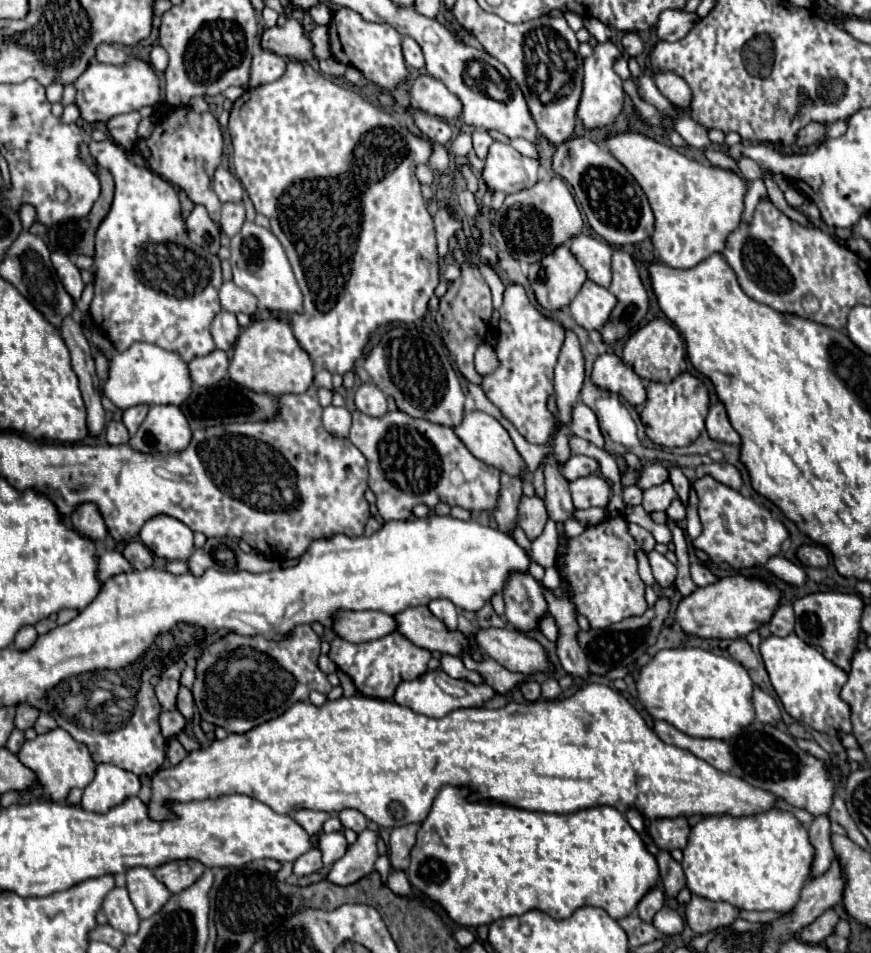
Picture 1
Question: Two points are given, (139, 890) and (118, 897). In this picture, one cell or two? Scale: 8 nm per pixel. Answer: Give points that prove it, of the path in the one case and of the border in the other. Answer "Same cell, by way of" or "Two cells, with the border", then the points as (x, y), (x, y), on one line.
Two cells, with the border (123, 885), (127, 888), (130, 900), (141, 919)

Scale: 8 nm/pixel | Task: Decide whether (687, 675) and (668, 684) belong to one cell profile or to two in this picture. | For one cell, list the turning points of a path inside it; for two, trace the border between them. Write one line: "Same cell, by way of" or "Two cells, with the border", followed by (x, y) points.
Same cell, by way of (678, 683)

